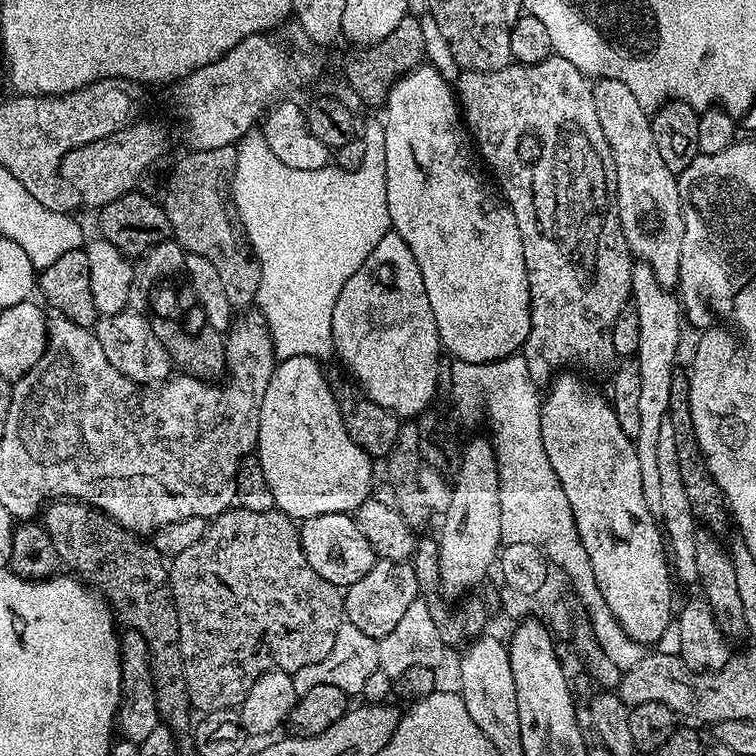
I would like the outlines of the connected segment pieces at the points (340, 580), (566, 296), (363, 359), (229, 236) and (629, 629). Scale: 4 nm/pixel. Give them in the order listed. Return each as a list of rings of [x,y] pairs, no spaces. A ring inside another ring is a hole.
[[[349,513],[319,515],[299,525],[302,550],[306,554],[306,562],[314,566],[317,574],[322,574],[326,582],[336,588],[347,590],[358,578],[366,578],[378,559],[376,551],[366,542],[366,534],[357,526]]]
[[[555,54],[547,56],[537,64],[507,64],[502,70],[493,72],[465,72],[454,80],[454,91],[458,97],[458,107],[462,119],[470,133],[471,143],[478,153],[479,159],[488,163],[490,171],[496,175],[495,183],[500,183],[499,191],[511,208],[518,222],[518,230],[522,234],[522,254],[526,262],[526,278],[530,290],[530,334],[526,338],[522,354],[526,358],[526,366],[533,380],[548,382],[565,370],[575,370],[580,374],[588,372],[604,372],[617,363],[614,350],[614,321],[629,303],[632,295],[632,265],[634,257],[628,251],[628,243],[622,234],[620,219],[616,213],[616,167],[610,146],[606,142],[606,134],[602,134],[602,125],[598,123],[598,110],[594,106],[592,84],[589,77],[580,73],[574,62],[566,62],[566,58]]]
[[[395,230],[384,235],[382,242],[370,250],[370,258],[366,258],[366,262],[354,270],[350,282],[342,286],[338,302],[334,302],[332,347],[335,355],[340,355],[341,362],[352,371],[351,379],[361,393],[387,412],[401,418],[416,418],[433,407],[436,383],[440,380],[440,335],[434,322],[434,310],[430,310],[426,282],[422,282],[422,270],[418,270],[410,246],[406,246]]]
[[[236,144],[218,146],[218,150],[188,150],[185,153],[173,166],[168,176],[168,189],[162,197],[172,235],[183,246],[185,253],[214,262],[218,274],[222,274],[222,286],[226,286],[226,298],[230,298],[233,309],[247,309],[256,304],[260,289],[260,264],[246,243],[244,229],[236,215],[236,205],[232,203]]]
[[[560,374],[547,385],[548,392],[546,388],[540,402],[542,450],[546,450],[546,458],[550,458],[550,466],[554,470],[554,474],[558,474],[562,490],[566,490],[566,498],[570,502],[570,510],[574,514],[574,522],[578,534],[582,538],[582,546],[586,546],[586,554],[590,554],[590,566],[594,566],[594,578],[602,590],[602,598],[606,598],[606,606],[610,606],[610,614],[614,614],[614,618],[618,618],[622,630],[626,630],[626,634],[634,642],[645,646],[656,646],[659,645],[662,634],[674,620],[674,608],[672,612],[673,573],[670,571],[670,556],[666,551],[666,537],[654,515],[654,510],[650,506],[646,506],[646,494],[642,494],[642,470],[638,467],[638,454],[633,437],[622,434],[622,426],[618,426],[618,418],[614,418],[614,410],[609,397],[605,393],[603,396],[602,393],[595,392],[584,380],[587,379],[580,374]]]

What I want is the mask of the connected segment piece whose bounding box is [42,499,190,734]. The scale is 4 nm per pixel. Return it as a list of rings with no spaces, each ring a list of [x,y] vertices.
[[[53,500],[43,509],[44,529],[54,538],[54,550],[58,550],[60,563],[69,573],[75,574],[89,588],[95,588],[108,601],[115,619],[125,629],[142,634],[148,647],[148,657],[152,663],[152,681],[156,687],[156,701],[161,721],[177,734],[188,728],[188,687],[184,677],[184,663],[180,653],[180,631],[178,630],[178,610],[172,597],[172,587],[168,581],[168,568],[161,552],[151,543],[143,544],[135,532],[127,532],[118,522],[111,520],[104,512],[91,508],[81,500]]]

